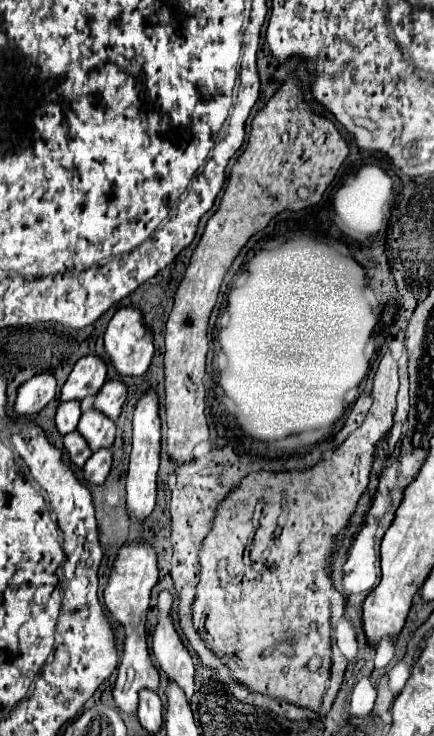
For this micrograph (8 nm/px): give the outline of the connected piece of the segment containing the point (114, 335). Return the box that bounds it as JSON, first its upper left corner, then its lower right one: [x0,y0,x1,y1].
[105,307,153,375]

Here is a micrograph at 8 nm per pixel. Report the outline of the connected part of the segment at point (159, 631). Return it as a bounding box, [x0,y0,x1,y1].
[153,591,195,699]

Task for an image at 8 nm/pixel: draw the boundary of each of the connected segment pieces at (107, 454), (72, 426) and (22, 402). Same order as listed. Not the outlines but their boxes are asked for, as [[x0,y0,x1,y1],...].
[[83,449,113,485],[57,401,81,435],[15,373,55,415]]

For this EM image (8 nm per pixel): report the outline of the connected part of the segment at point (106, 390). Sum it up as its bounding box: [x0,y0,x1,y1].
[95,379,127,419]

